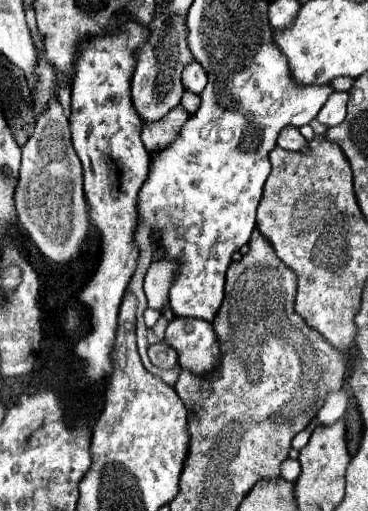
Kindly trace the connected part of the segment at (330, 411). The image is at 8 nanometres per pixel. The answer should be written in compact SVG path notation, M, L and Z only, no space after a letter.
M342 388L342 390L336 390L336 392L328 392L328 396L326 396L326 402L324 402L324 406L320 408L320 412L318 412L318 422L320 424L334 424L338 418L342 418L344 416L344 412L346 412L346 404L348 404L348 396L346 396L346 390Z

